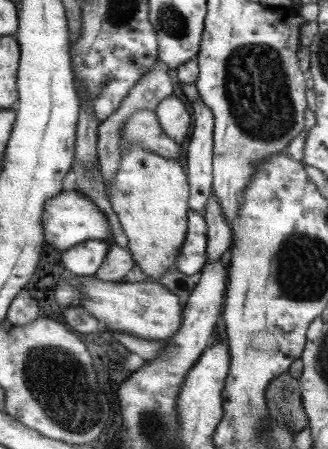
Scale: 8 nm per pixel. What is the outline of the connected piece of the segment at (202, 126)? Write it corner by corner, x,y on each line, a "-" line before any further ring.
202,99
189,104
193,116
192,131
184,146
183,164
189,175
189,205
194,211
204,214
206,204
213,193
213,132
215,129
214,115

